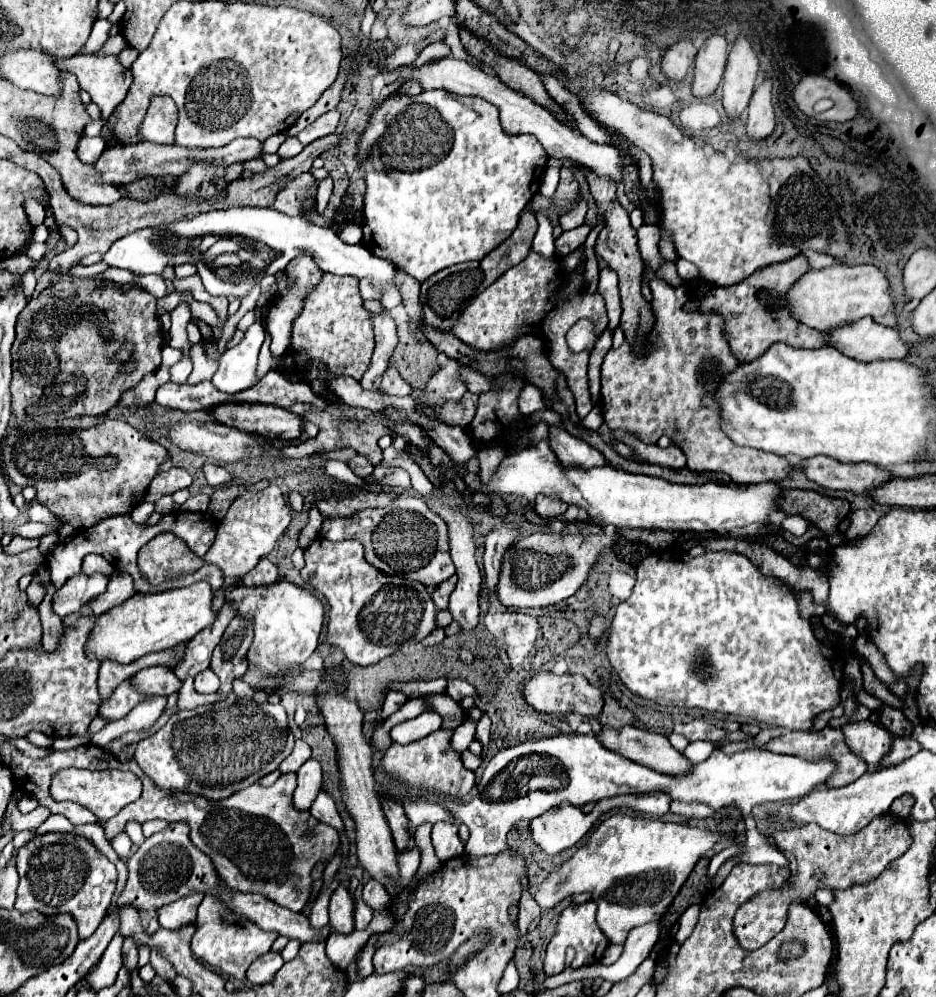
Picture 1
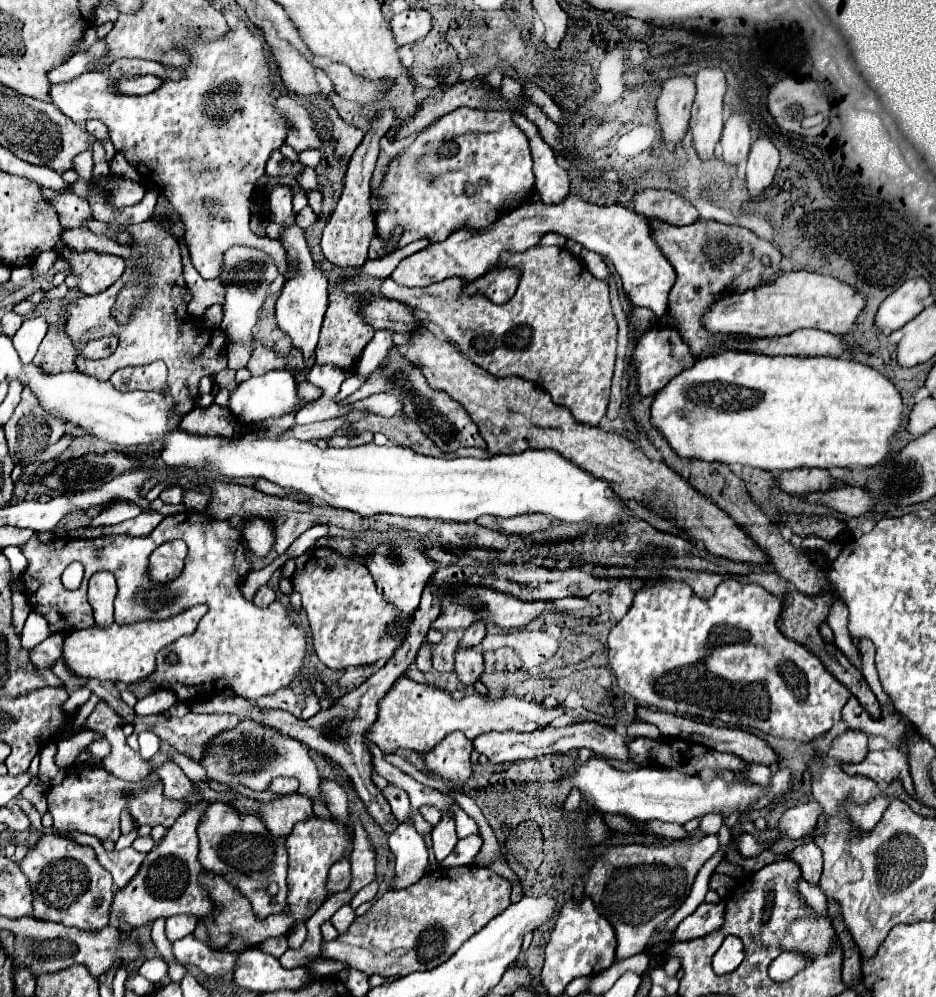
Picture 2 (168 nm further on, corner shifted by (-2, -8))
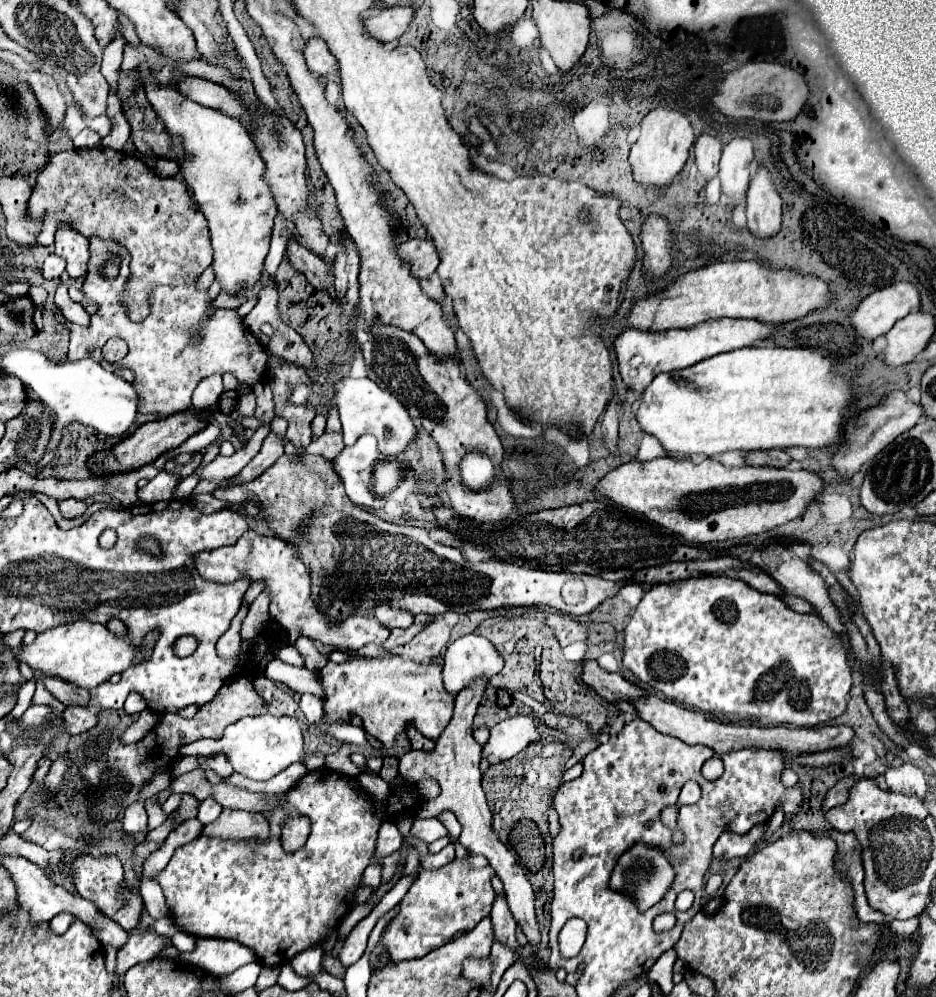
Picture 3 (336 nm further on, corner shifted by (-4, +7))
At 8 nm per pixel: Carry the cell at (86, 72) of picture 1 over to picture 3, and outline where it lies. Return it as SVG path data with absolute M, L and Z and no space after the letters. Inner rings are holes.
M186 78L182 80L180 86L186 92L186 96L190 96L192 100L198 100L200 104L220 108L226 114L232 114L236 118L242 116L242 106L222 84L216 84L204 78Z

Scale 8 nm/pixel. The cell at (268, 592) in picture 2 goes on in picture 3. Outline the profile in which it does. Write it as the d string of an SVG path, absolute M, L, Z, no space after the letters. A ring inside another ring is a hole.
M262 592L250 606L248 616L242 620L242 640L254 640L268 624L268 598L266 592Z

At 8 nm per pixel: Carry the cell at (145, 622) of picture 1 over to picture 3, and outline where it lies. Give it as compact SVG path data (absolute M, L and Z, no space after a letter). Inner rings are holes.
M76 620L70 624L54 626L50 630L38 632L36 640L32 644L22 646L22 654L16 656L20 662L28 664L32 670L42 672L42 676L54 676L68 684L76 684L80 688L92 690L104 682L108 682L114 674L124 672L132 662L142 662L146 656L150 656L150 648L154 642L156 632L146 636L144 646L136 650L128 638L120 640L116 638L106 626L92 624L88 620Z

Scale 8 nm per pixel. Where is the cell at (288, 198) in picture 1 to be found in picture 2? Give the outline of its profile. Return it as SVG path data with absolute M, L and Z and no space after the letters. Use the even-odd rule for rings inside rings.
M306 205L300 213L298 213L298 217L296 217L296 223L302 227L302 229L308 229L314 221L316 221L318 217L314 215L314 211L310 209L310 205Z

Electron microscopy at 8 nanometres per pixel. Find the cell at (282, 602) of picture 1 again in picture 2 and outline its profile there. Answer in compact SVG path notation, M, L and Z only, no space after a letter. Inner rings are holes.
M200 511L168 515L148 537L112 535L98 539L56 539L46 545L32 537L22 547L22 553L28 559L22 581L32 609L48 615L52 631L74 631L94 625L92 607L86 599L86 585L90 575L100 569L114 573L118 583L118 595L114 601L116 623L130 623L132 619L166 619L192 605L206 603L208 615L202 617L194 635L178 639L172 647L162 651L162 659L158 659L156 667L158 671L152 673L152 679L158 687L172 689L178 701L198 701L224 689L234 689L246 699L260 699L276 693L278 689L290 687L290 683L302 673L308 655L308 631L294 621L292 611L278 599L268 607L258 607L242 595L240 581L251 571L251 567L242 555L240 539L240 531L232 529L224 521L208 519L206 513ZM172 539L186 541L186 567L176 581L168 585L150 585L146 579L148 555L162 545L162 541ZM72 561L80 561L84 565L84 581L70 593L62 587L60 575ZM170 653L176 653L178 663L166 661L164 655Z

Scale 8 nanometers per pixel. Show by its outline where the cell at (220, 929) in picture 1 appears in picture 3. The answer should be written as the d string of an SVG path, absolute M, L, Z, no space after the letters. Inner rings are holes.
M160 918L160 920L154 920L154 930L156 932L162 932L164 936L174 936L178 930L174 926L174 922L170 918Z

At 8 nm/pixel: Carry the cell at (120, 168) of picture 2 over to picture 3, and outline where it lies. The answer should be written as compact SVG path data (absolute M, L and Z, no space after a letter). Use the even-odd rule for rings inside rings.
M101 115L95 118L89 118L82 116L86 123L86 126L96 131L100 137L105 137L110 133L111 124L105 115Z

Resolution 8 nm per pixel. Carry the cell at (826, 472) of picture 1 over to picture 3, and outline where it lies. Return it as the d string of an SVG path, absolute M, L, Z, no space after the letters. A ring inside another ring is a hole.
M754 450L744 454L746 464L750 466L776 466L782 468L790 462L790 456L782 450Z

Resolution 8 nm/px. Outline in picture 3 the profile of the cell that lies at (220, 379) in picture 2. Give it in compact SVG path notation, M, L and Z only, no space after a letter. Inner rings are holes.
M210 376L210 378L202 380L192 394L192 408L196 408L196 410L214 408L220 392L222 392L222 376Z

